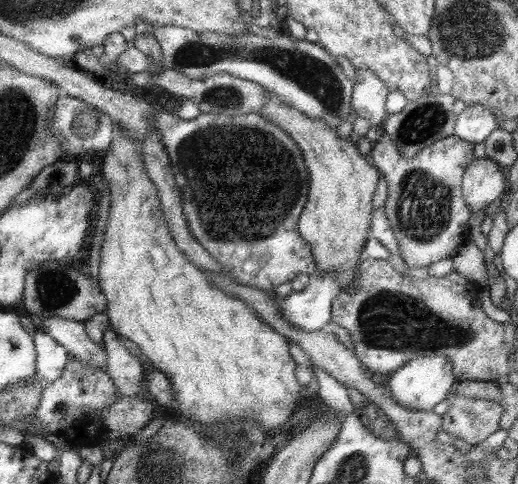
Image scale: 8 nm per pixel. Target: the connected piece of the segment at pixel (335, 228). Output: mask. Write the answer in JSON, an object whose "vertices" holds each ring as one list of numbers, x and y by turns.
{"vertices":[[265,92,259,115,265,122,283,130,301,151,308,174,308,189,305,207,299,213,296,224,299,236,310,246,310,251,319,274,334,274,338,289,354,288,356,266,360,258,372,219,371,198,380,174,363,159,354,140,345,141,335,130,325,127,319,119,309,119,297,109,289,107,277,95]]}

